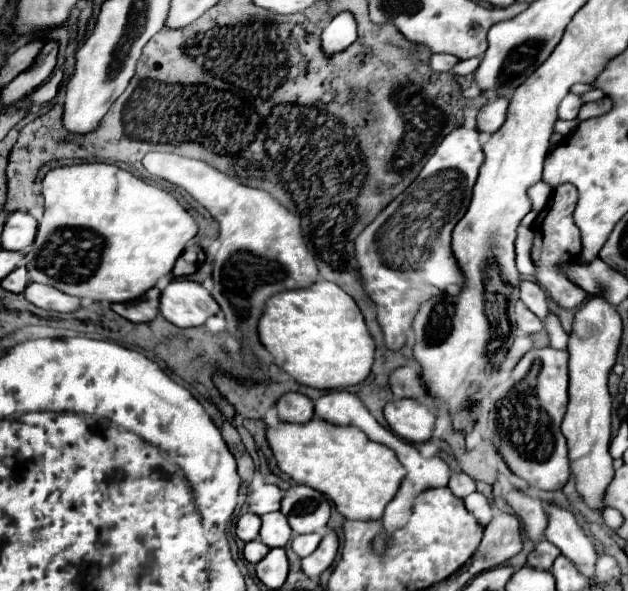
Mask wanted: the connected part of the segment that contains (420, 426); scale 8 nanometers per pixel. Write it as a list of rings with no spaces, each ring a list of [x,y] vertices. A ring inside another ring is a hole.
[[[415,398],[391,400],[383,408],[389,428],[407,442],[425,442],[431,438],[435,414]]]

